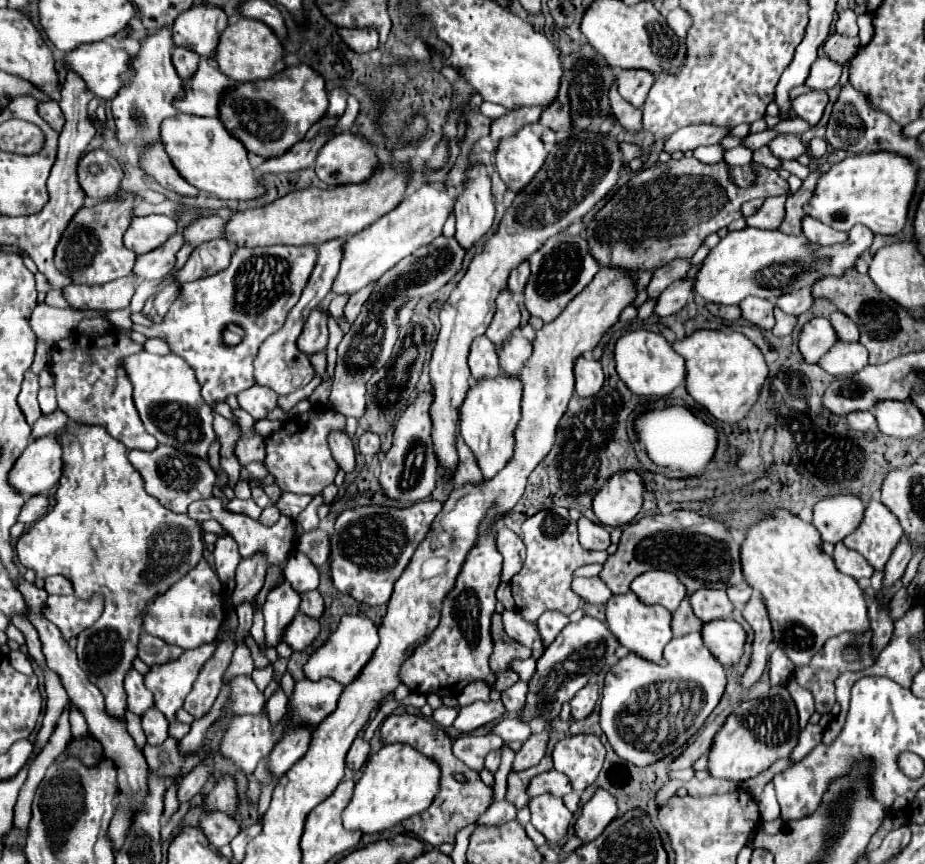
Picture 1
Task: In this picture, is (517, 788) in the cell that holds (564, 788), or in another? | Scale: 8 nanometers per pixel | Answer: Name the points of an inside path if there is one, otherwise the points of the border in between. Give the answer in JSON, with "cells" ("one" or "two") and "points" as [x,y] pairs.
{"cells":"two","points":[[530,798],[530,796],[527,794],[527,788],[529,787],[530,781],[535,776],[538,776],[543,772],[548,772],[549,770],[554,769]]}

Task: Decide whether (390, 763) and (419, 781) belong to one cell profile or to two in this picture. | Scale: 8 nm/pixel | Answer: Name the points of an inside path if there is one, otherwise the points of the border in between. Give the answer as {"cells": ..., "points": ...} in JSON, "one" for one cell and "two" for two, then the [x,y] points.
{"cells":"one","points":[[401,773],[418,776]]}

